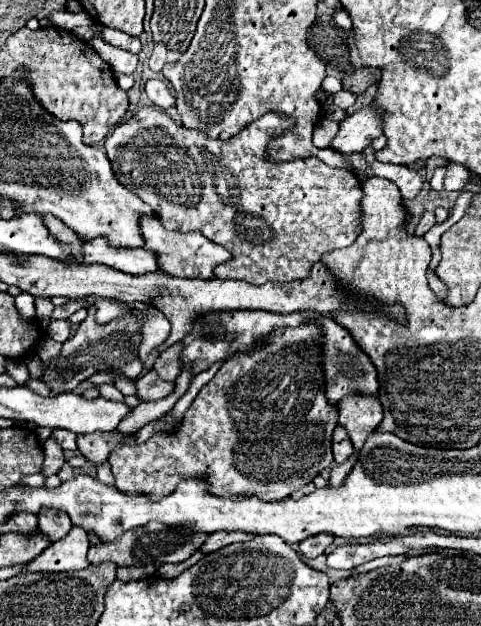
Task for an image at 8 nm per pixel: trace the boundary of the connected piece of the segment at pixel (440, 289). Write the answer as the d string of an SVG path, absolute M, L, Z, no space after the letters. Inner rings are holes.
M428 271L428 279L430 279L430 287L432 287L432 291L436 293L436 297L438 297L438 299L444 299L446 293L448 293L448 287L446 287L432 271Z

